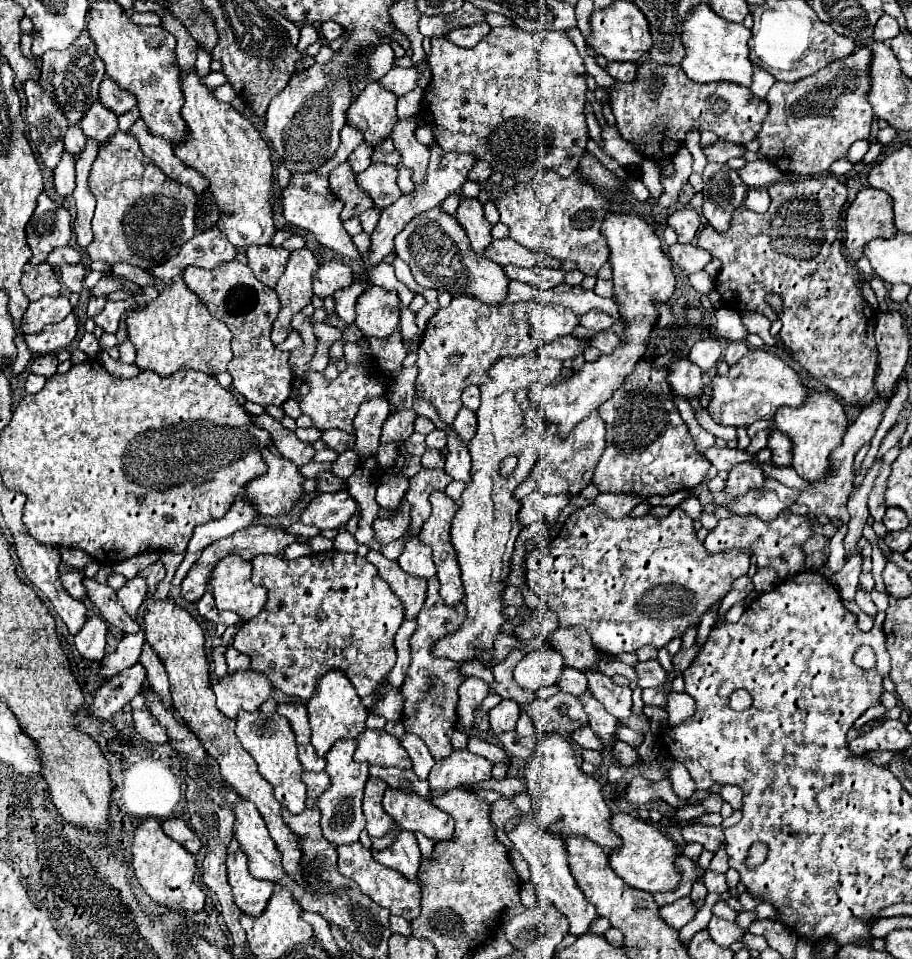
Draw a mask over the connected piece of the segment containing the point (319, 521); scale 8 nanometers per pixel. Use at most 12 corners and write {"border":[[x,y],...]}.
{"border":[[349,491],[319,493],[301,521],[339,529],[359,503]]}

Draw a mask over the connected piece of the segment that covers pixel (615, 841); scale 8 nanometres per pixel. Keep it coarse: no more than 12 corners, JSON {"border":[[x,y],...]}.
{"border":[[549,733],[525,761],[539,821],[619,847],[601,783]]}

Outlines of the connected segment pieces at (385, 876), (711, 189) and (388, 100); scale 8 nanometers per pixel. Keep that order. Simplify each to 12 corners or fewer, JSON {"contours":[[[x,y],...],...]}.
{"contours":[[[359,841],[337,847],[339,873],[391,915],[419,917],[421,889],[373,861]],[[707,163],[703,215],[727,231],[749,187],[735,169]],[[379,81],[347,111],[347,123],[379,145],[397,121],[397,97]]]}

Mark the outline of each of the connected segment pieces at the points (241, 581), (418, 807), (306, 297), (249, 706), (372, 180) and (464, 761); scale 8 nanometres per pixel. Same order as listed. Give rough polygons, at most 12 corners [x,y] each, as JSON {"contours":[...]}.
{"contours":[[[227,555],[209,589],[217,607],[243,623],[261,613],[267,589],[253,585],[251,563]],[[385,789],[383,809],[405,831],[451,839],[453,817],[431,801]],[[307,247],[291,253],[275,293],[281,313],[271,341],[293,331],[291,317],[311,303],[321,265]],[[263,673],[215,681],[219,711],[257,711],[275,687]],[[371,163],[357,175],[375,207],[389,207],[401,195],[395,165]],[[467,749],[435,761],[433,795],[491,777],[493,763]]]}

